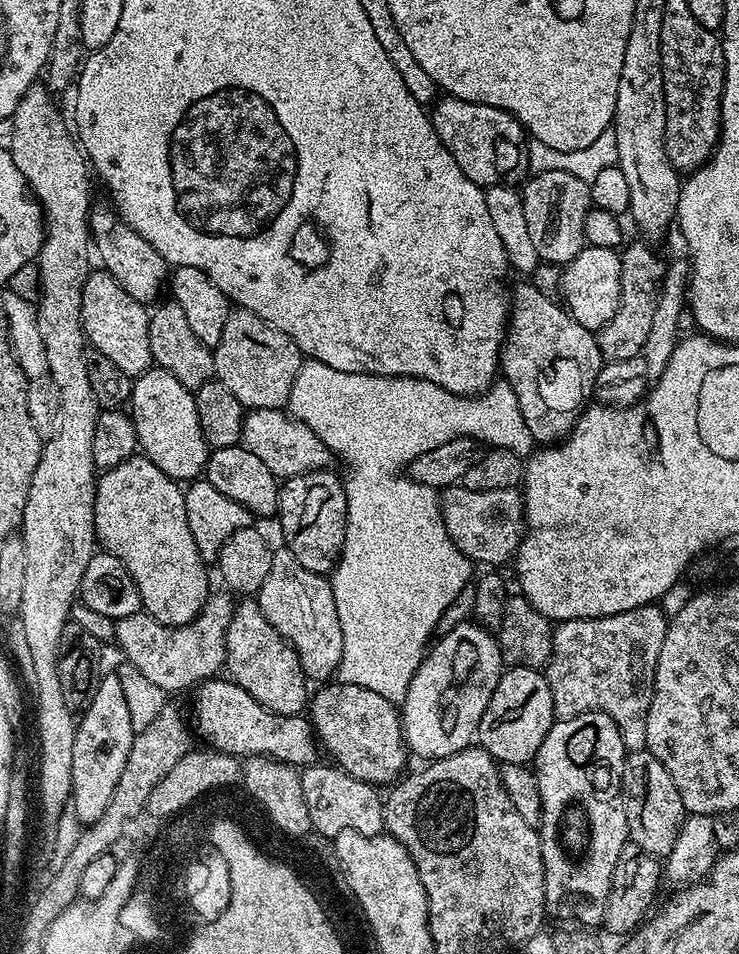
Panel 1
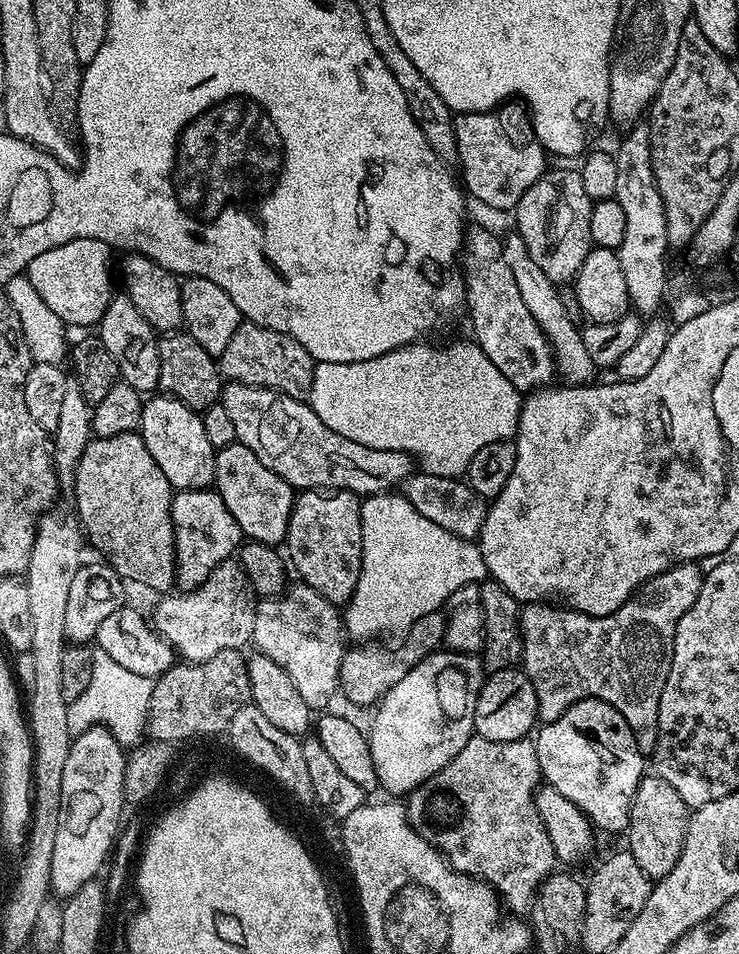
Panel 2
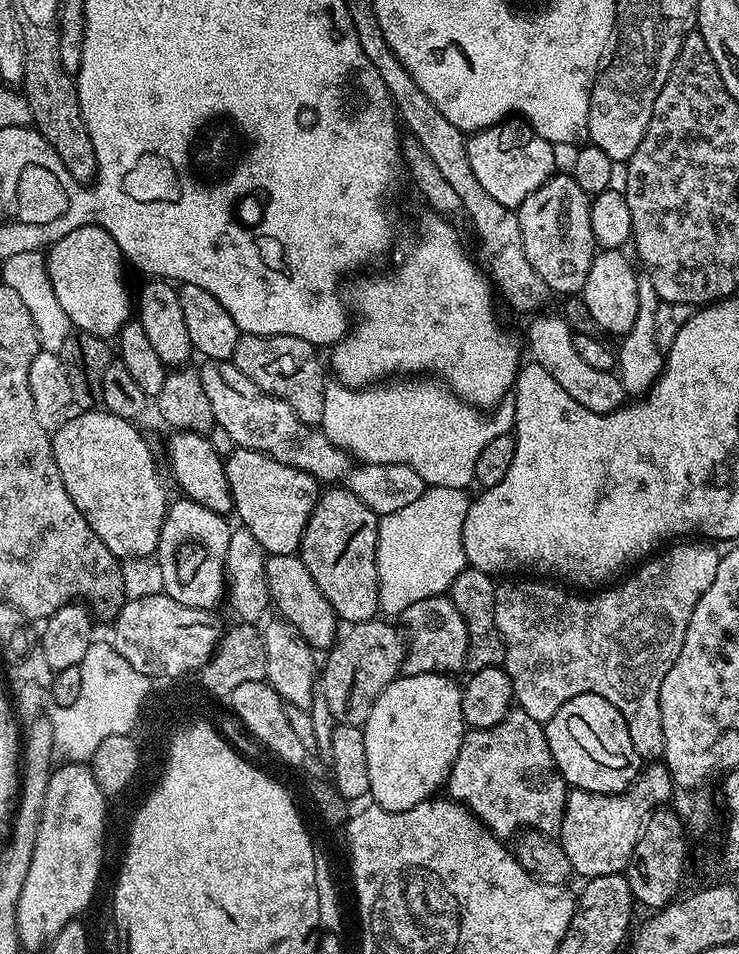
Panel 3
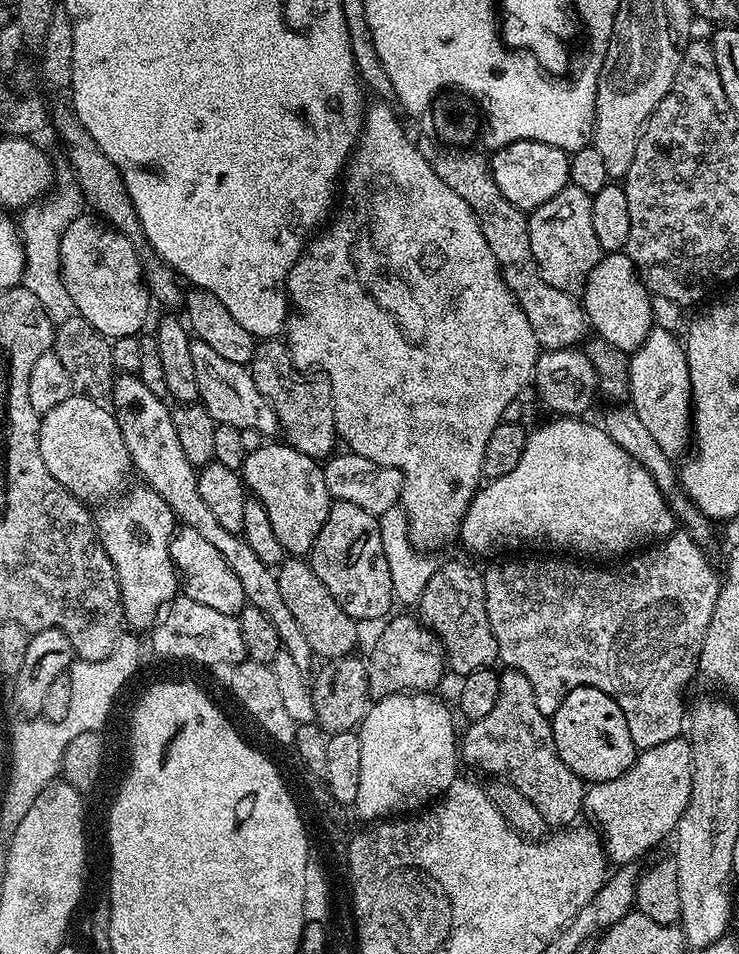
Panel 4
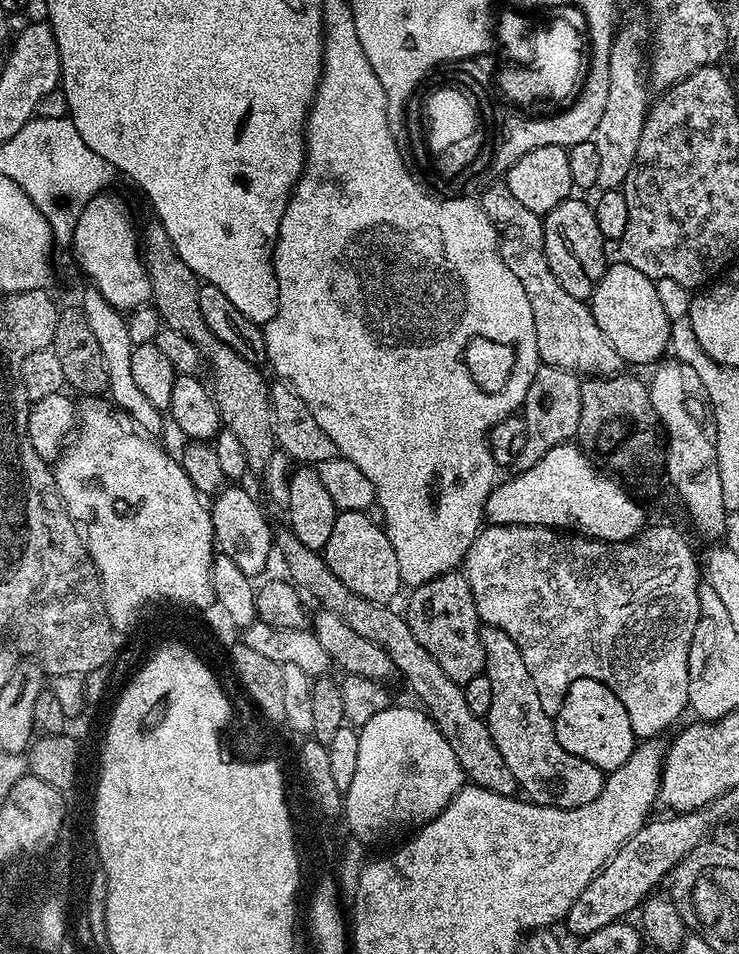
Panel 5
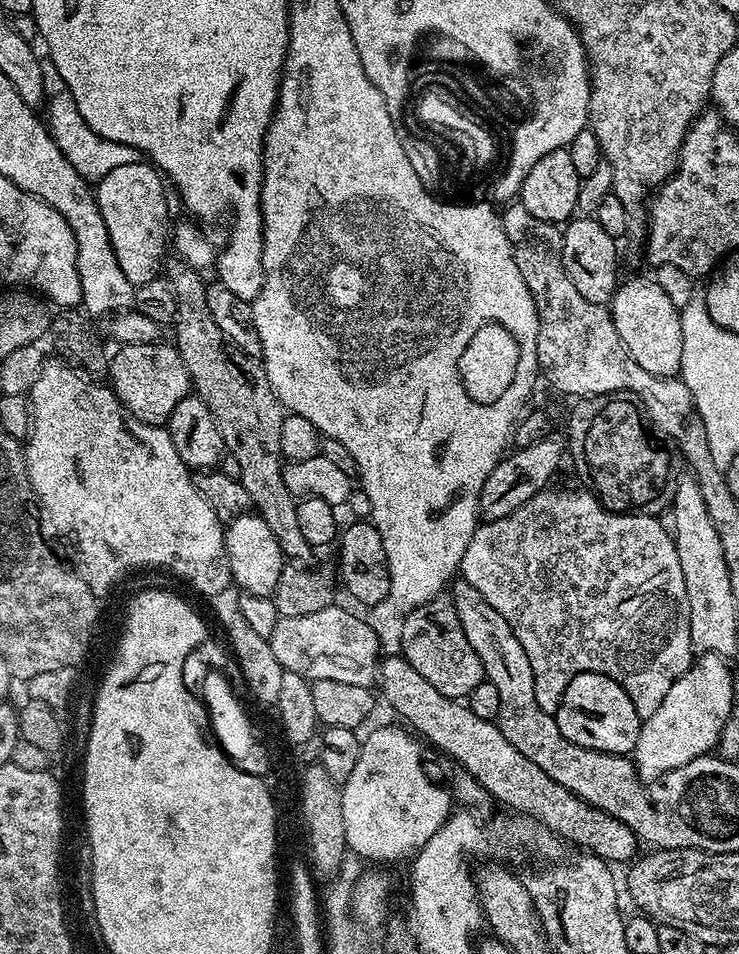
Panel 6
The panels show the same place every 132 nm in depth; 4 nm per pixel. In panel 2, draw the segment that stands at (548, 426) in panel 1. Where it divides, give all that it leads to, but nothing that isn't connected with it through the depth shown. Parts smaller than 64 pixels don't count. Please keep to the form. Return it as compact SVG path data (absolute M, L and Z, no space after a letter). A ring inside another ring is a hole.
M484 228L467 229L462 245L462 279L466 297L466 309L472 319L473 339L490 358L494 366L501 370L519 392L535 391L549 385L556 369L550 343L534 322L506 258L502 258L504 245L501 237L487 232Z

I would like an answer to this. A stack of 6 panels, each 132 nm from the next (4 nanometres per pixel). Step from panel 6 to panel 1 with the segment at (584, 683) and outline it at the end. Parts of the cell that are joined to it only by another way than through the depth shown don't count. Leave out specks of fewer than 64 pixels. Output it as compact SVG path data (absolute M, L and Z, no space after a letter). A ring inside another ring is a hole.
M583 712L577 716L571 716L565 720L557 719L550 726L546 738L542 738L542 746L538 750L534 761L534 771L538 790L540 791L540 801L542 802L542 814L538 831L540 834L540 845L542 846L542 866L544 867L544 907L549 913L561 916L564 922L575 922L580 926L599 925L604 919L604 906L608 901L609 888L612 885L614 876L614 866L618 866L620 852L624 849L625 844L629 843L628 838L628 819L624 809L624 794L622 791L622 781L624 778L624 758L626 749L622 742L622 734L610 718L610 714L605 712Z

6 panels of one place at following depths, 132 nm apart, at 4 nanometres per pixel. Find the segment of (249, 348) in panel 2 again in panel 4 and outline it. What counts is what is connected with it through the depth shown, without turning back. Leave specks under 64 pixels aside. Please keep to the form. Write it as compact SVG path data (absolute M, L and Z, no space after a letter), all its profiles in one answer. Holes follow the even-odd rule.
M264 338L257 343L250 371L254 378L254 386L258 386L258 390L274 410L283 443L289 444L294 450L302 450L302 454L319 461L337 451L338 437L334 422L332 391L330 382L323 372L307 372L294 366L287 343L280 338Z

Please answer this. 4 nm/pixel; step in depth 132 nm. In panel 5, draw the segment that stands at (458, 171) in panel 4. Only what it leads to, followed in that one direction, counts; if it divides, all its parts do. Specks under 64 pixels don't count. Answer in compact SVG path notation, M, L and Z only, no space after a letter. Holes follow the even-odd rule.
M507 183L492 184L484 192L484 197L479 197L478 203L484 209L486 218L496 231L496 237L500 240L500 253L502 262L510 266L510 271L517 276L518 282L522 282L522 290L526 290L526 298L530 298L530 310L534 310L534 334L538 342L538 354L541 365L549 364L555 368L561 368L567 372L575 372L584 378L593 376L614 376L625 367L624 359L610 346L610 338L602 334L598 322L594 322L594 314L591 307L585 301L574 298L574 294L566 294L562 290L558 278L554 278L554 270L550 270L550 262L546 262L544 253L544 221L534 210L526 210L514 194L510 194Z

